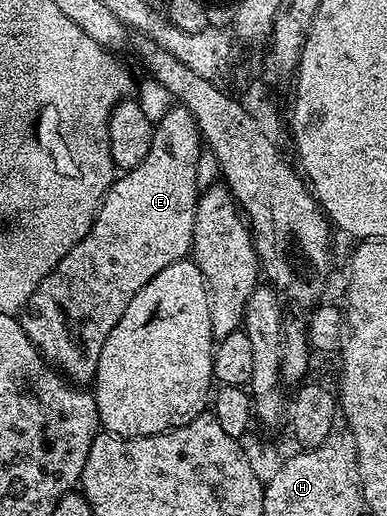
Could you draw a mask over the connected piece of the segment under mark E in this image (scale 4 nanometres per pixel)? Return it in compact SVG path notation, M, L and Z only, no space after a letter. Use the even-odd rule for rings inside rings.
M174 104L162 119L154 122L148 156L107 185L92 228L50 273L50 286L54 290L62 286L62 298L54 298L54 302L66 302L66 326L70 326L70 334L66 334L66 369L62 374L70 370L65 377L74 374L71 383L93 383L90 370L96 372L100 348L108 340L108 332L116 328L120 316L124 316L124 308L128 308L132 296L156 272L191 253L200 193L200 150L198 125L192 112L184 105Z

